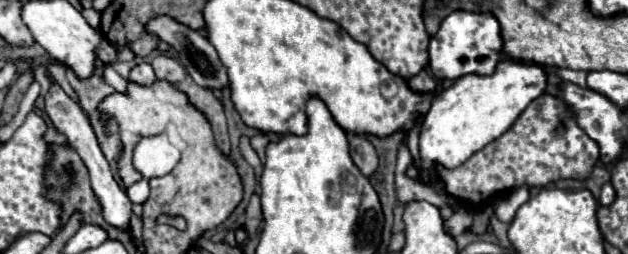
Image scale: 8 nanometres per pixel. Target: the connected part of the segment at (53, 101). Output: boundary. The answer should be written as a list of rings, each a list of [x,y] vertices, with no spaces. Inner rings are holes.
[[[53,85],[49,89],[49,93],[45,95],[45,111],[49,115],[49,119],[53,121],[53,125],[67,137],[69,145],[79,153],[79,157],[83,159],[87,171],[89,171],[89,179],[91,179],[91,187],[93,187],[93,193],[97,197],[97,201],[101,203],[101,211],[103,211],[103,217],[109,225],[125,231],[131,235],[131,227],[129,227],[129,219],[131,219],[131,207],[133,203],[127,199],[125,191],[115,183],[113,179],[113,173],[109,169],[109,163],[107,159],[103,157],[99,145],[97,145],[97,139],[95,139],[95,133],[83,113],[83,109],[77,105],[77,101],[73,101],[61,87]]]

